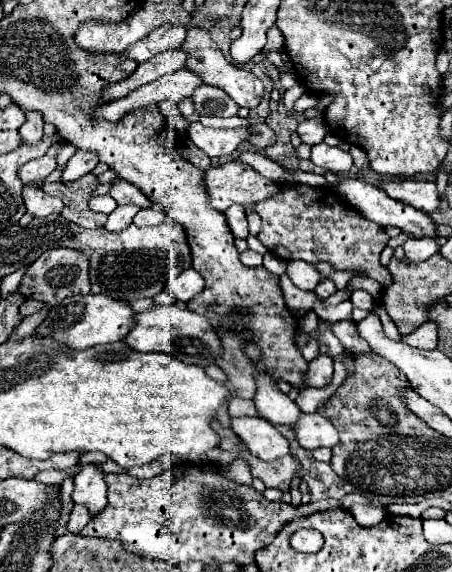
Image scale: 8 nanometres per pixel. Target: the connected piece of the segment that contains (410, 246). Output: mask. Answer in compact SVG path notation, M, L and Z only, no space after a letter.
M408 238L404 244L402 244L404 252L406 252L406 258L410 262L424 262L428 260L432 254L436 254L436 240L432 238Z

